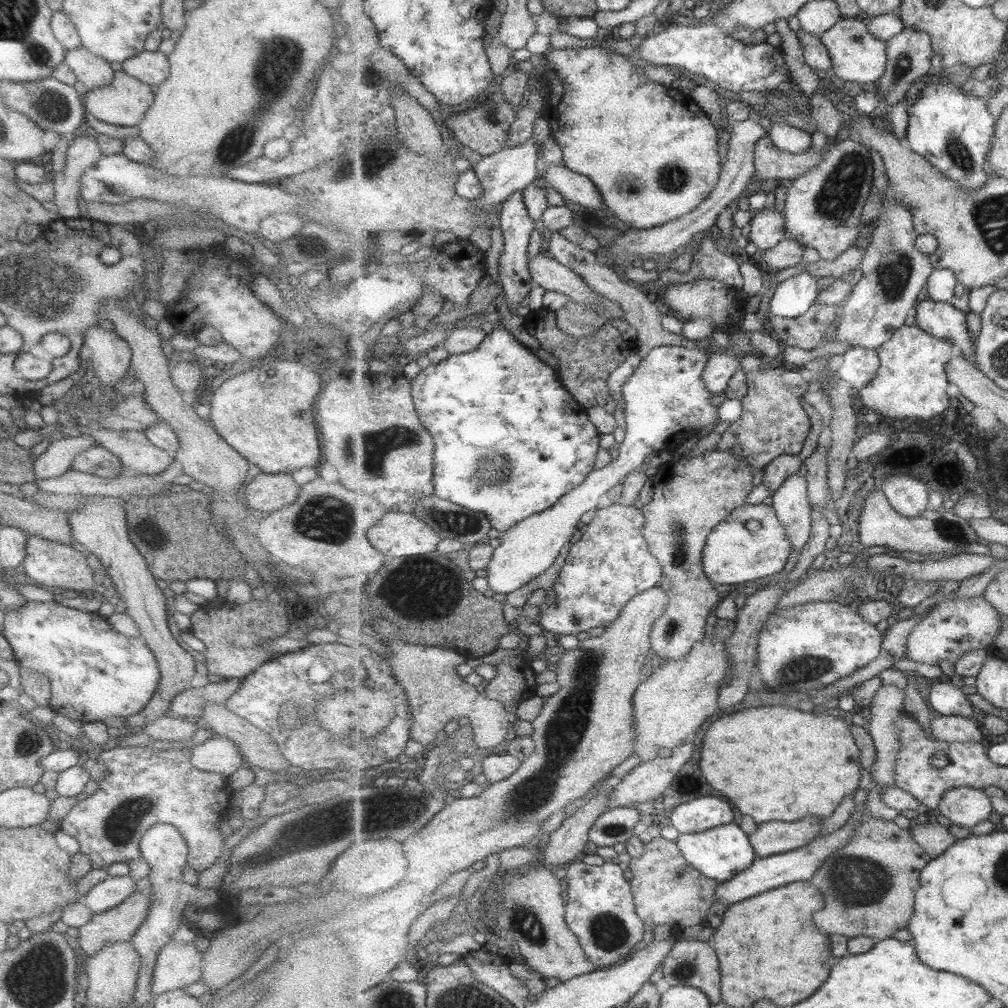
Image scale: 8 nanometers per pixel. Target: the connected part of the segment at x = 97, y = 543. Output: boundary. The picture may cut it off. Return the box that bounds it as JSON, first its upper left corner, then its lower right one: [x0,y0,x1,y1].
[68,497,197,728]

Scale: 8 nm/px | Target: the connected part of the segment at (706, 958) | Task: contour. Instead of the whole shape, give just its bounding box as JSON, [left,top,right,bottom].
[663,940,724,1005]

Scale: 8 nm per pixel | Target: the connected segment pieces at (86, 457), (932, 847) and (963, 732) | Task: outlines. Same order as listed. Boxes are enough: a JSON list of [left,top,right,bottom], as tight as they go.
[[70,446,125,478],[911,819,956,858],[931,715,984,743]]

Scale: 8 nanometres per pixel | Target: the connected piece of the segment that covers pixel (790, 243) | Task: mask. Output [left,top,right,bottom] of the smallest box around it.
[758,236,804,275]

